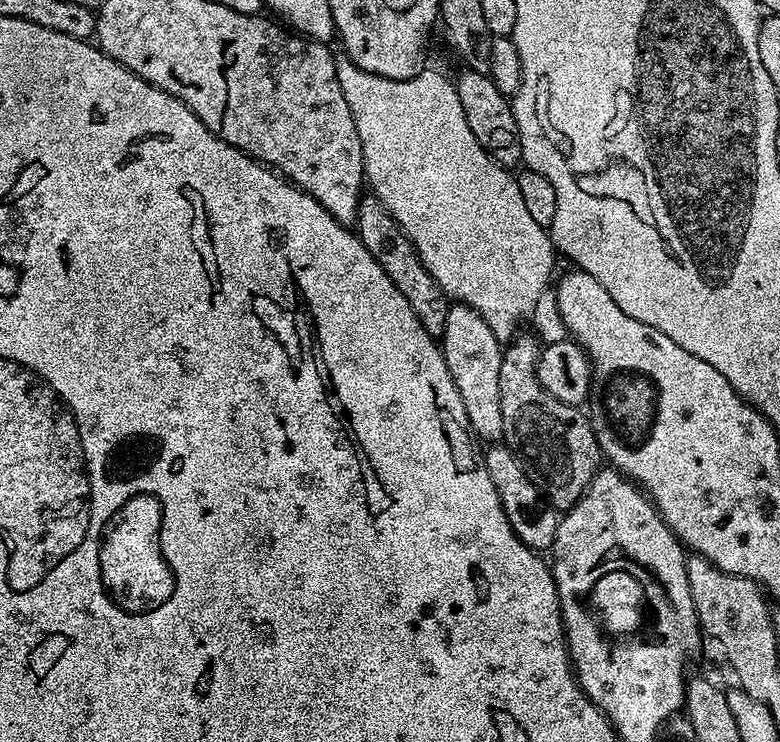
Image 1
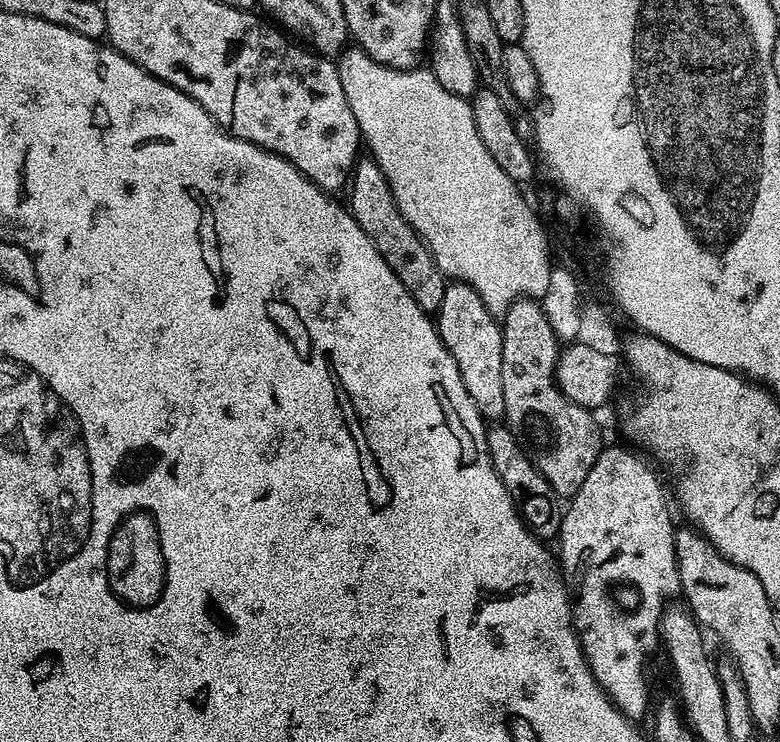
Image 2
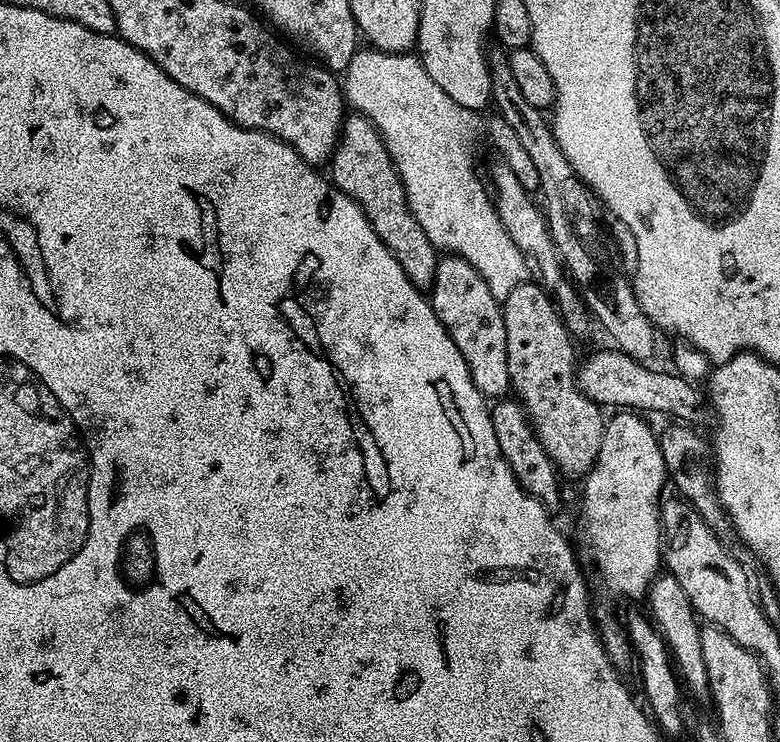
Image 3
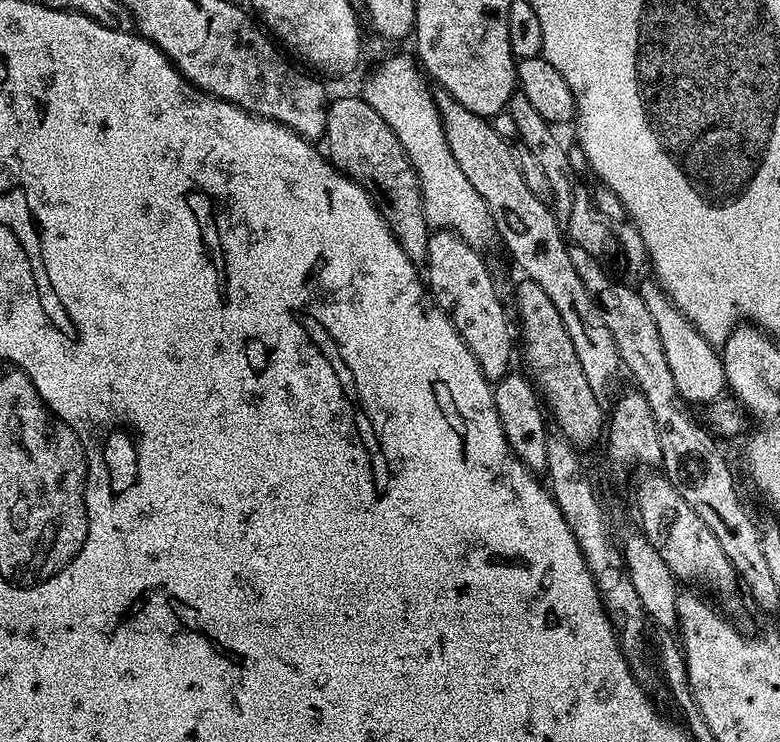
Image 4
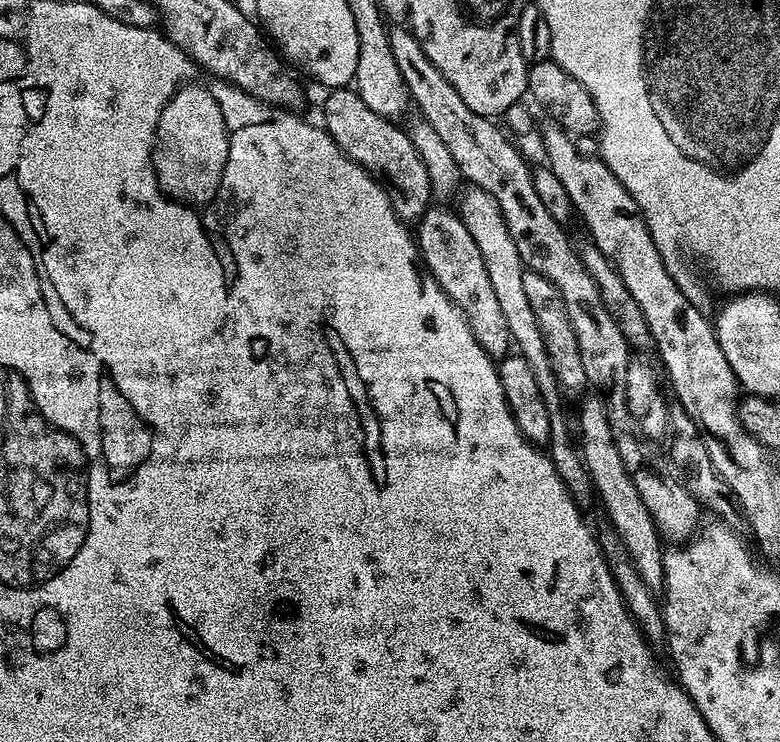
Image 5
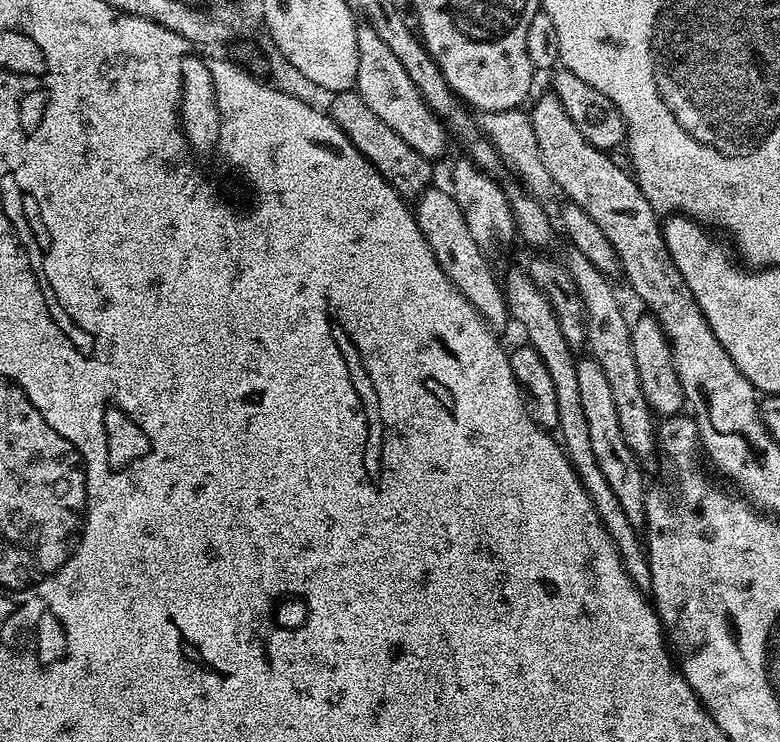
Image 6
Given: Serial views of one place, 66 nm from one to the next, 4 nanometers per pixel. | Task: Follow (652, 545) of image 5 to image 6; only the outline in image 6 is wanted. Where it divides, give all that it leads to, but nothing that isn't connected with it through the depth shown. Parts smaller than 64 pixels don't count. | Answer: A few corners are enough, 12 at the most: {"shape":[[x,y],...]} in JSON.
{"shape":[[596,360],[577,361],[596,463],[635,529],[647,485],[622,435],[610,382]]}

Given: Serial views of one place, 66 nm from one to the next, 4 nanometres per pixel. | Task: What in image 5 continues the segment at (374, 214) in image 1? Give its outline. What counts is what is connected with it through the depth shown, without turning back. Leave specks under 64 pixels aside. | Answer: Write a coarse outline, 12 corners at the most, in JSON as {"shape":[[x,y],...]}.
{"shape":[[355,87],[324,100],[324,131],[384,187],[400,220],[433,203],[428,167],[399,123]]}

